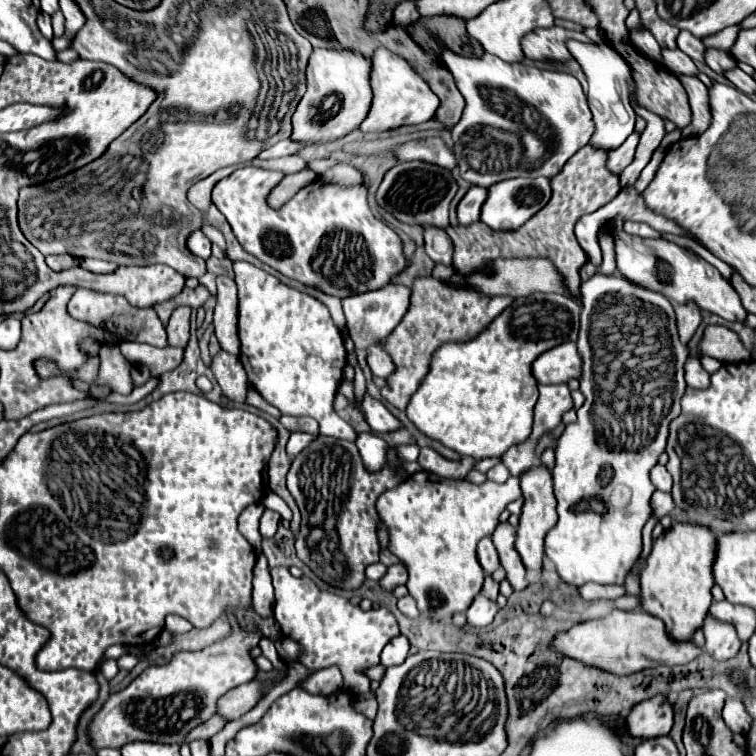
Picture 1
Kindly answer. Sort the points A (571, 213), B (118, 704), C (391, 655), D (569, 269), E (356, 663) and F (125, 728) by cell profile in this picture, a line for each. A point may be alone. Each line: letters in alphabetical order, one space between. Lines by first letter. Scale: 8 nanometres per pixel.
A D
B F
C
E

